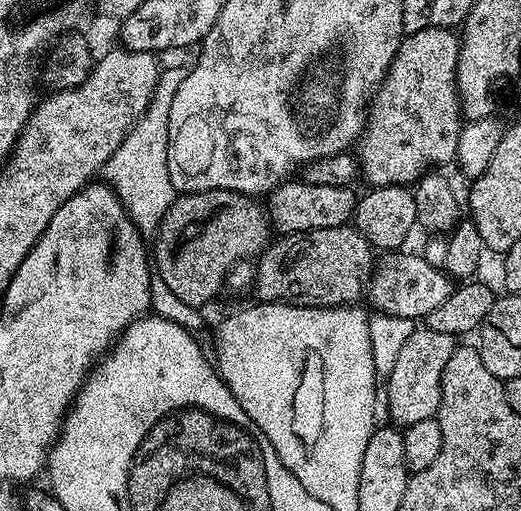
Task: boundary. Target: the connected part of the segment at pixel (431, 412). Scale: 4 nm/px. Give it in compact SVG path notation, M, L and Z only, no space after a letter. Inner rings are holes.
M426 326L416 327L413 334L405 341L401 354L397 355L396 365L385 376L387 382L387 412L391 415L390 423L400 429L413 426L413 422L434 420L439 415L441 402L441 374L457 346L456 337L441 334Z

